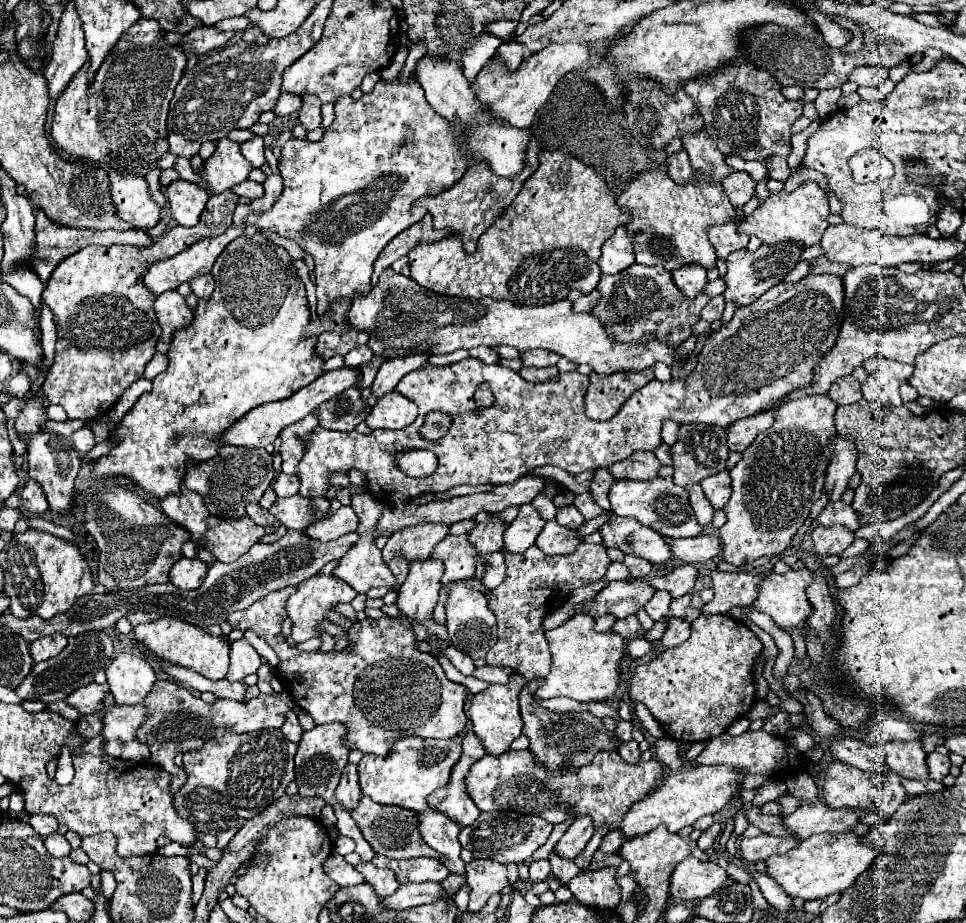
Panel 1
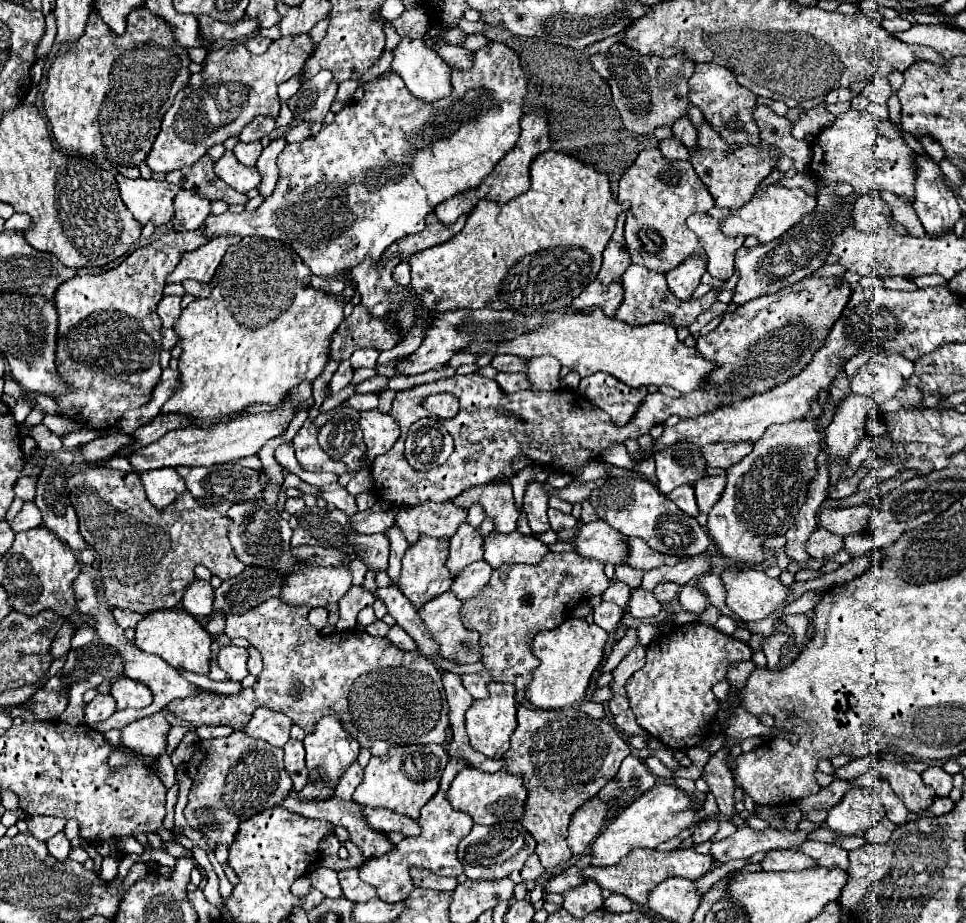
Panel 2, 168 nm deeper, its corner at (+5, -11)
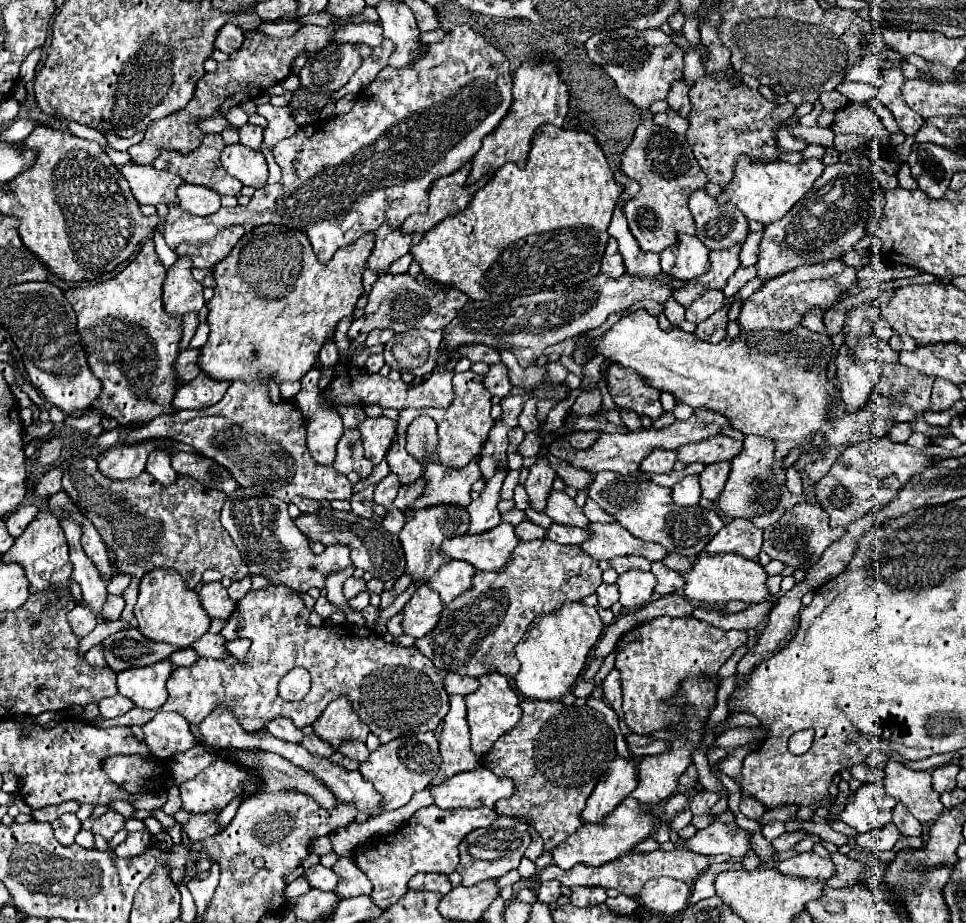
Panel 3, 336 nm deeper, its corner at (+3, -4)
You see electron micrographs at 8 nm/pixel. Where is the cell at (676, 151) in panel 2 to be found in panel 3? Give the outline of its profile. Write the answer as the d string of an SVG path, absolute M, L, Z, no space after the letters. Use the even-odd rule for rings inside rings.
M671 110L665 112L665 114L655 114L653 120L655 120L659 126L665 126L665 128L669 128L671 132L677 132L677 134L681 134L681 136L685 136L685 132L687 132L687 128L689 128L687 120L683 120L679 114L675 114L675 112L671 112Z

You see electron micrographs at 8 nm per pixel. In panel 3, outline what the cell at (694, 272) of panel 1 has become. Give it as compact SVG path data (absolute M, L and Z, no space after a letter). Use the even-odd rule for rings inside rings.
M689 234L679 236L679 244L661 252L661 268L677 280L695 280L709 270L709 248Z

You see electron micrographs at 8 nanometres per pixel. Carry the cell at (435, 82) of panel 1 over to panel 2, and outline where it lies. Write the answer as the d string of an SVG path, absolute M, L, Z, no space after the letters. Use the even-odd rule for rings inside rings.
M403 37L399 41L399 45L393 49L393 71L397 75L401 75L401 79L405 81L407 89L419 97L419 99L425 99L425 101L435 101L435 99L441 99L441 97L447 97L451 93L451 79L449 79L449 73L451 73L451 67L431 49L425 47L423 39L409 39L409 37Z

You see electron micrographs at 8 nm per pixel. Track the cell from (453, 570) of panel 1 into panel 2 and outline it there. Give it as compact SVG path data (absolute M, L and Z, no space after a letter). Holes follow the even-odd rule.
M463 523L459 531L451 537L451 547L449 547L449 559L447 567L451 575L459 571L459 567L467 567L469 563L475 563L483 557L483 539L477 527Z

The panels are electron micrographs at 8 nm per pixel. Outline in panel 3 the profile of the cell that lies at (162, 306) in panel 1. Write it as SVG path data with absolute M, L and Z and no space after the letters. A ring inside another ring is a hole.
M179 258L163 282L163 308L173 316L199 312L205 304L203 286L191 276L189 258Z

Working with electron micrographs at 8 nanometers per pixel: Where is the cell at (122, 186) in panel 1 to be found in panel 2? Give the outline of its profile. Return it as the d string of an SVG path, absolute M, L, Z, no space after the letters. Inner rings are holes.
M117 175L121 199L133 217L139 223L153 221L155 225L163 225L171 219L173 213L173 197L181 191L181 187L171 185L167 181L155 179L129 179Z

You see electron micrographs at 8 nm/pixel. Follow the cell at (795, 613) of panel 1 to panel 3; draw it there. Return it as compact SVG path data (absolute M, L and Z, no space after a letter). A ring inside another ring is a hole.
M701 554L701 558L693 564L693 570L683 574L683 578L685 578L685 596L689 600L699 600L707 604L725 604L729 600L759 604L765 602L769 596L769 586L767 586L769 576L765 568L755 560L741 558L739 554L723 554L723 556Z

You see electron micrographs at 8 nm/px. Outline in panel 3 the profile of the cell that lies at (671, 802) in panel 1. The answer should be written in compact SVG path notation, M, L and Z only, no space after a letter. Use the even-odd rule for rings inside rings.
M629 796L613 810L613 814L609 814L605 824L583 824L581 828L577 828L577 832L569 836L565 844L559 844L553 850L553 862L565 870L573 868L579 862L589 864L589 866L601 866L633 850L641 840L645 840L653 832L655 822L657 822L657 816L653 812L641 812L637 800Z

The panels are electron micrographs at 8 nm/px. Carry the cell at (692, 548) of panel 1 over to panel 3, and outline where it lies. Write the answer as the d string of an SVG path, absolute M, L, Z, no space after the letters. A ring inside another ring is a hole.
M617 522L611 524L589 524L593 538L581 544L595 560L611 560L615 556L643 556L649 562L661 561L668 552L657 542L643 542L629 534Z

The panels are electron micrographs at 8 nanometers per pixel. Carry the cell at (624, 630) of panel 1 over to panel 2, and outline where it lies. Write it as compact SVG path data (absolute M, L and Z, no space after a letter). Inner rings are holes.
M601 601L597 607L593 607L593 617L595 617L595 623L603 627L607 633L615 633L621 623L623 611L611 601Z

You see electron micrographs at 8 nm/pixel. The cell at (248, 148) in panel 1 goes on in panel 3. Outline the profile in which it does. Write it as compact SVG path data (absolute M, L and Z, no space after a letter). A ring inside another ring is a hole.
M245 124L239 128L239 144L251 148L251 150L261 150L263 146L263 128L255 124Z

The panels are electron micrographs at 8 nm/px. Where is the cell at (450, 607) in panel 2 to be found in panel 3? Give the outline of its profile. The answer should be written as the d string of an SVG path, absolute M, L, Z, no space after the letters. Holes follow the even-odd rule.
M429 584L419 586L413 598L405 604L403 632L413 638L429 634L437 626L443 608L445 604L441 604L441 598L433 592L433 588L429 588Z

